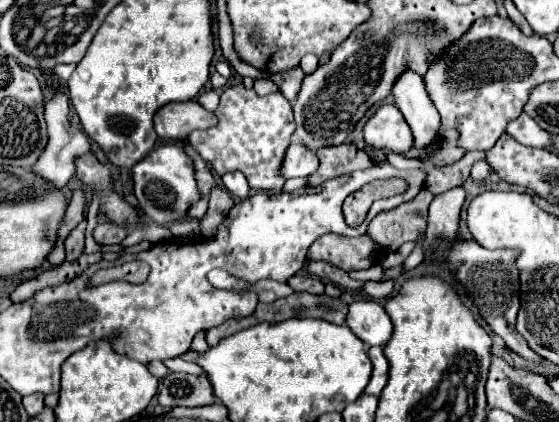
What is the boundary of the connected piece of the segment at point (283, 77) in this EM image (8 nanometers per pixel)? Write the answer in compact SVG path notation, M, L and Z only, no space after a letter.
M301 66L289 68L289 72L267 72L267 74L279 86L279 92L283 92L287 96L287 100L293 102L295 96L297 96L297 92L299 92L301 78L303 78Z

